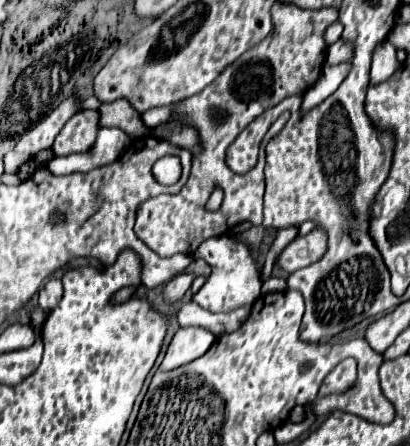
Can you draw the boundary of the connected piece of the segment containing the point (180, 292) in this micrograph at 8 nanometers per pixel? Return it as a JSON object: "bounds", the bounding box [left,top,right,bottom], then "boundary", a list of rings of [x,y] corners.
{"bounds":[164,272,196,302],"boundary":[[[182,272],[182,274],[178,274],[174,280],[170,280],[170,282],[166,284],[166,288],[164,288],[166,300],[168,300],[168,302],[178,302],[178,300],[186,294],[186,290],[192,286],[194,278],[196,278],[196,274]]]}

